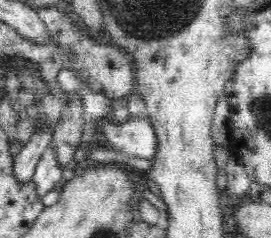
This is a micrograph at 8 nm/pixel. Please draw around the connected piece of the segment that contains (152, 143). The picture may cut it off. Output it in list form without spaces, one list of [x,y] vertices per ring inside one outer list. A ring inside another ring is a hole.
[[[128,116],[124,124],[114,124],[110,120],[104,120],[98,123],[98,132],[100,136],[107,140],[115,151],[121,151],[127,155],[135,156],[138,159],[152,161],[158,149],[158,140],[154,127],[148,118],[144,116]]]

